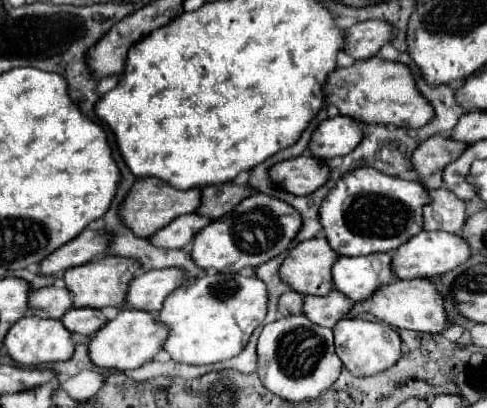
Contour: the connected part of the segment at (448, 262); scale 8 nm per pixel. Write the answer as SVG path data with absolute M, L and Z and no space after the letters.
M420 232L414 238L410 238L410 242L402 244L396 252L394 252L394 262L392 268L398 274L398 278L434 278L440 276L444 272L454 270L456 266L464 264L470 258L470 246L468 242L458 236L458 234L450 234L450 232Z

